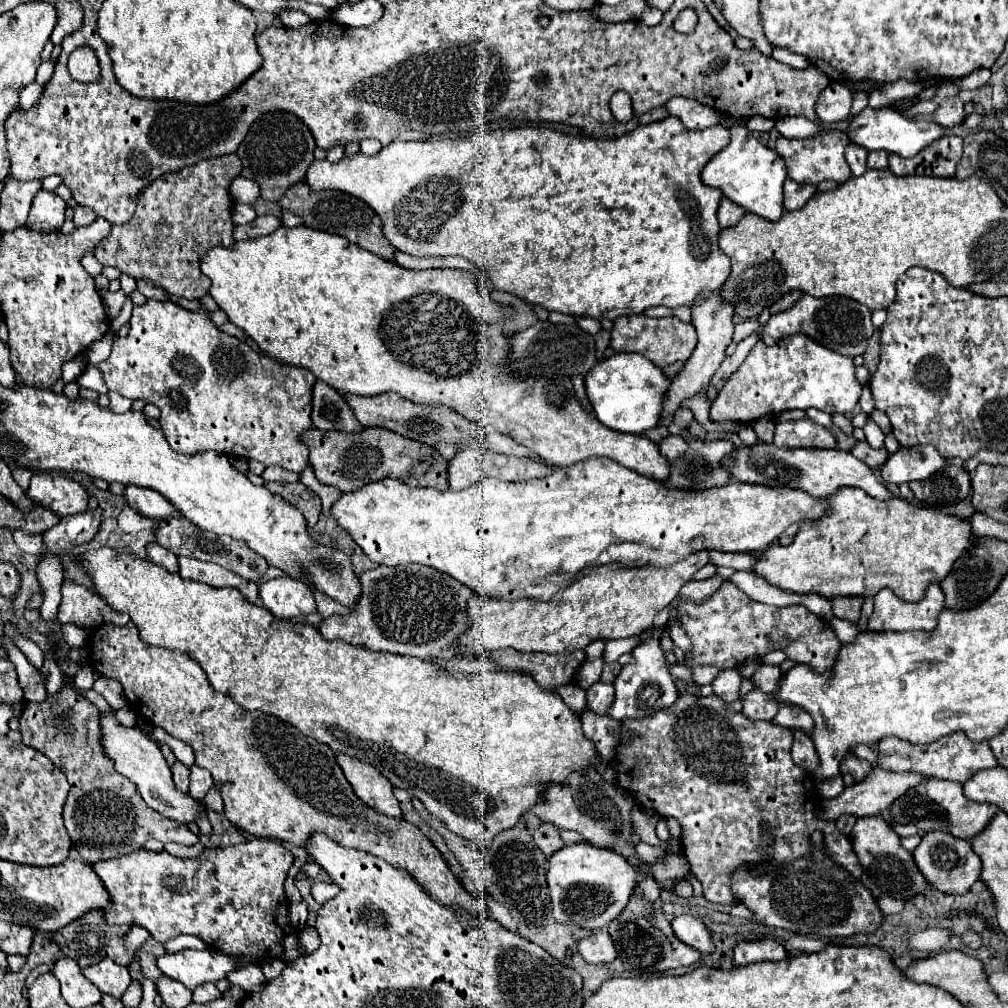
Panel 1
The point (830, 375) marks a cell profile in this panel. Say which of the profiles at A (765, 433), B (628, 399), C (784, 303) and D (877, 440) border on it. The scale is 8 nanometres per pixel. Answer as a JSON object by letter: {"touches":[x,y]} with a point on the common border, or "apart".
{"A":{"touches":[762,417]},"B":"apart","C":"apart","D":"apart"}

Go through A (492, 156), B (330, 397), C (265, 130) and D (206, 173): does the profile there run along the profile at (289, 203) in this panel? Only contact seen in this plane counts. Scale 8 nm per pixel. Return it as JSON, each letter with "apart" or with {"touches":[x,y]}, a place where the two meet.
{"A":{"touches":[358,200]},"B":"apart","C":{"touches":[287,189]},"D":"apart"}

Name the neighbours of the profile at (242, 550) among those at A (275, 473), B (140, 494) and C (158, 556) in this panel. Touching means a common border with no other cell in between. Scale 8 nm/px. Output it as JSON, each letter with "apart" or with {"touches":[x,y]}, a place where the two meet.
{"A":"apart","B":{"touches":[166,517]},"C":{"touches":[166,548]}}

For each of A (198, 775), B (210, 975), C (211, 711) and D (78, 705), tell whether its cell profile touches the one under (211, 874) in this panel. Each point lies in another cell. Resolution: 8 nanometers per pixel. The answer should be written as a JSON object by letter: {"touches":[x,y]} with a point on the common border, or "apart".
{"A":"apart","B":{"touches":[225,953]},"C":{"touches":[266,838]},"D":{"touches":[117,857]}}

